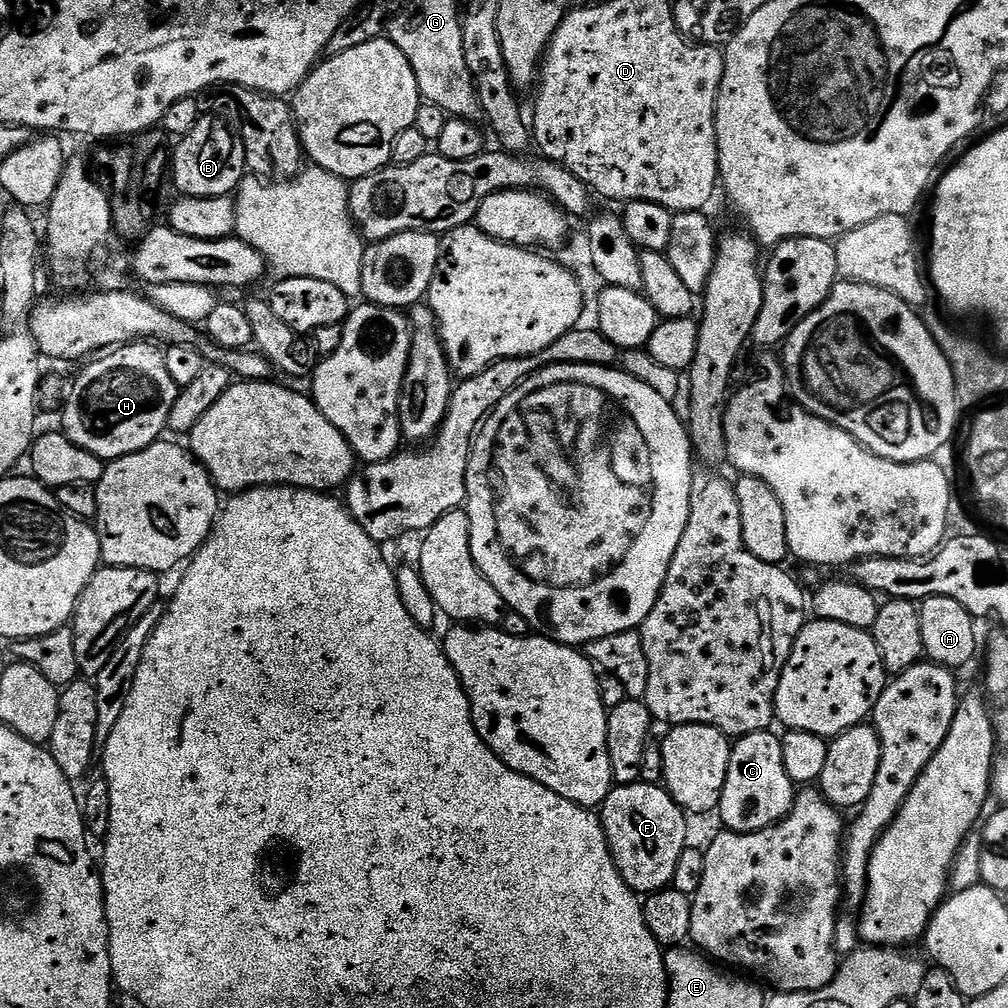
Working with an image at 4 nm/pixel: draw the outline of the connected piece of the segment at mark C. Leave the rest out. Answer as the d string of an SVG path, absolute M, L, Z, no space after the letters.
M775 731L741 736L732 744L730 770L718 809L718 817L730 832L757 832L771 828L784 819L792 808L794 785L786 766L782 766L782 742Z

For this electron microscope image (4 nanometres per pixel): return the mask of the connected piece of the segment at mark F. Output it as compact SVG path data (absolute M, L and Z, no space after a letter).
M643 782L613 787L599 809L598 818L604 824L604 838L610 846L612 861L618 866L620 876L628 883L631 891L637 894L651 894L671 885L674 866L678 866L678 858L684 849L689 847L690 840L688 840L689 817L683 808L676 805L667 788L660 784Z

